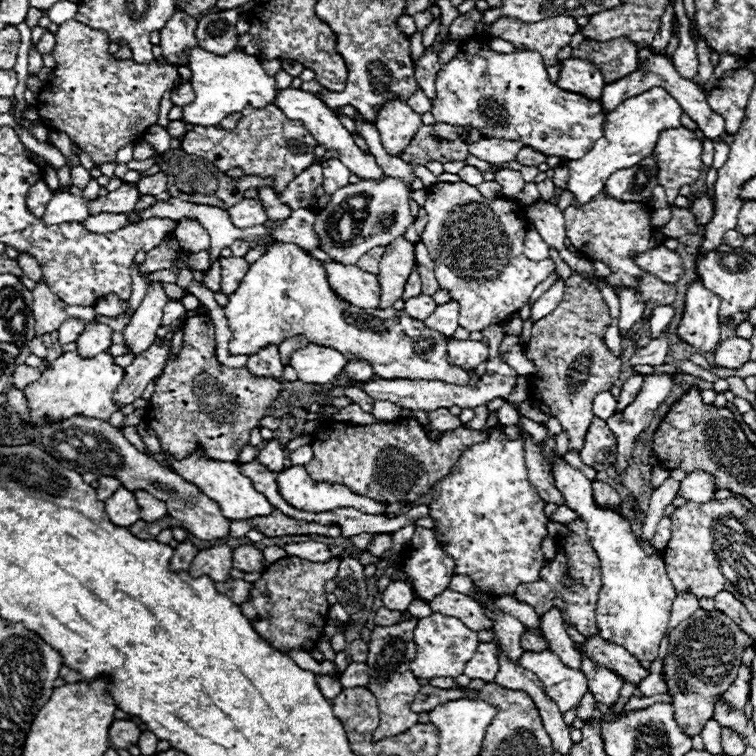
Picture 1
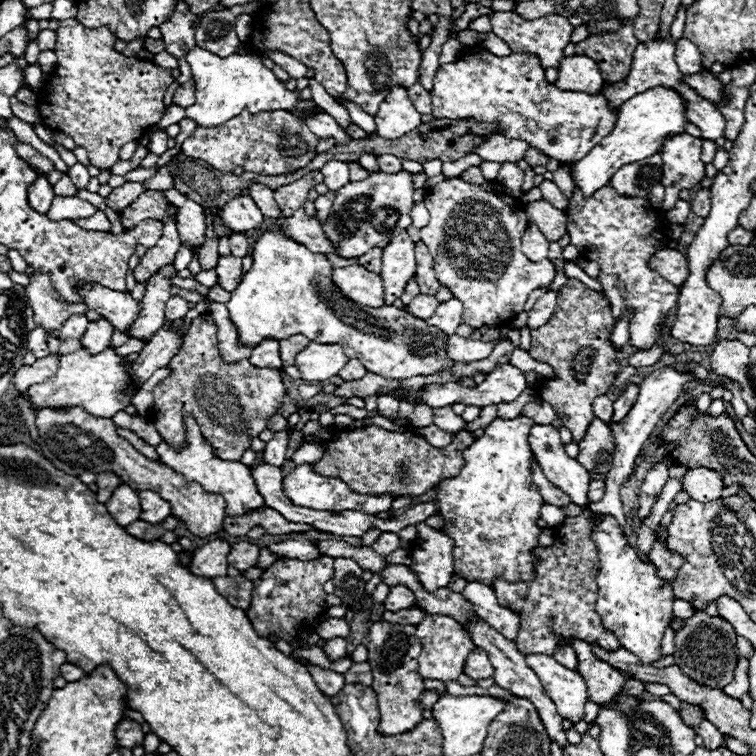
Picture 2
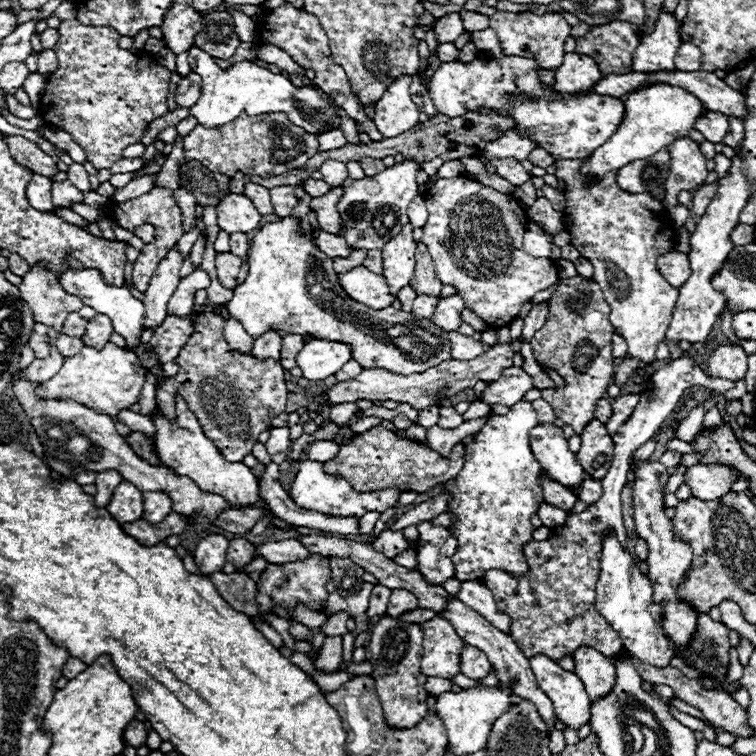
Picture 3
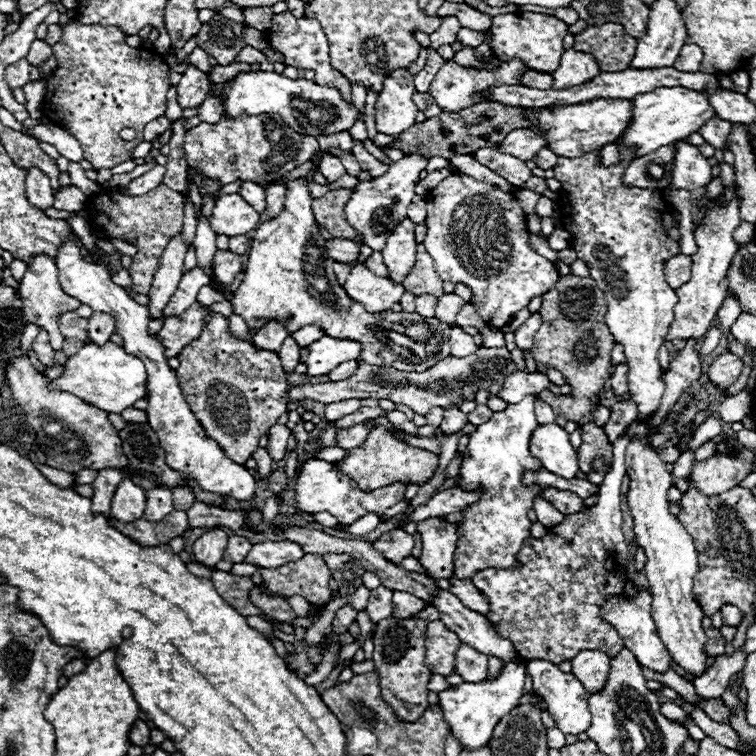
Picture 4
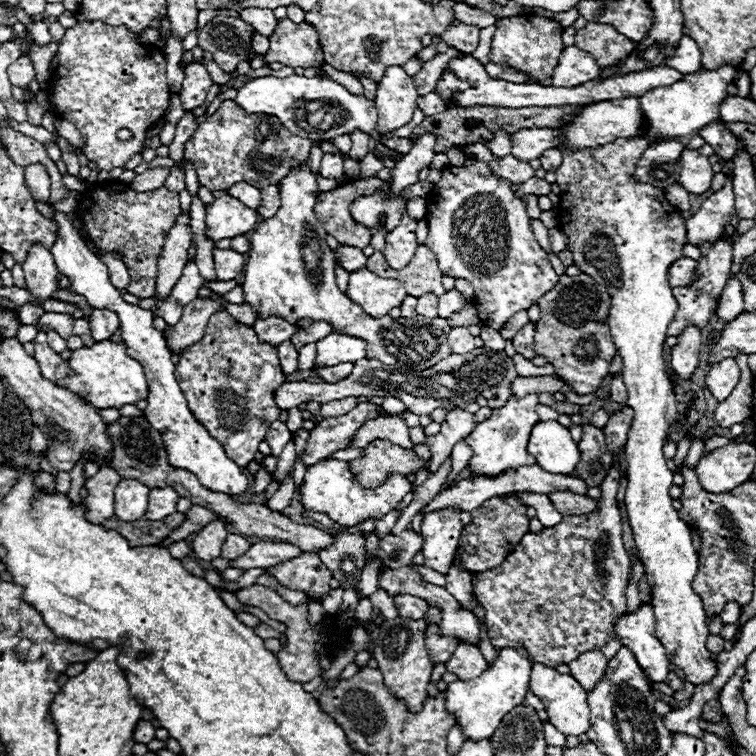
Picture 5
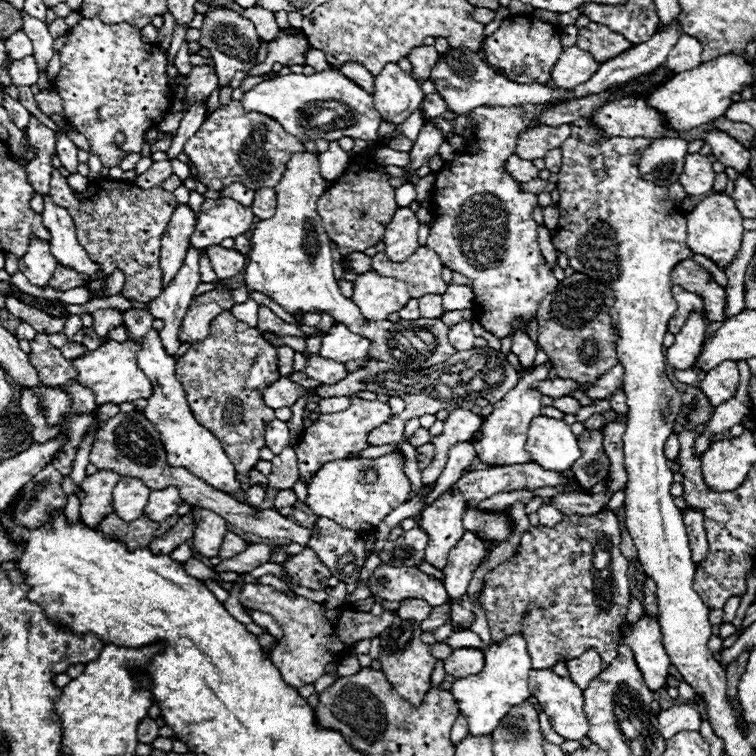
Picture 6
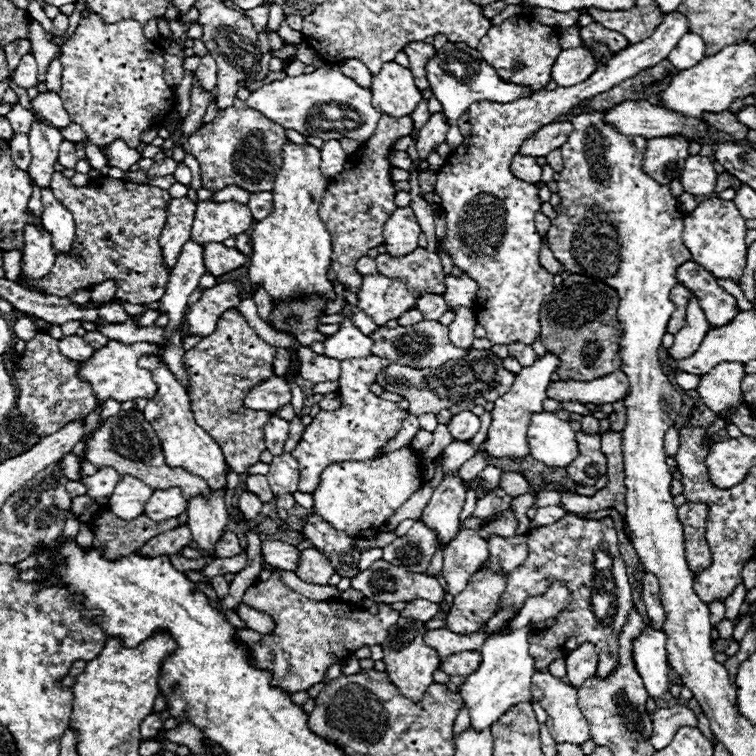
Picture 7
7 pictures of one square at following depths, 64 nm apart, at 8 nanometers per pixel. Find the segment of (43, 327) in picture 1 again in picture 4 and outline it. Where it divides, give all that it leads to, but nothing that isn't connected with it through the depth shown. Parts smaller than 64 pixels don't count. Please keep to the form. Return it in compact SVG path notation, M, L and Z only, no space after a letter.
M38 254L38 256L32 258L32 262L28 262L26 274L24 274L22 282L20 282L20 292L22 292L22 316L24 316L24 320L30 322L30 324L44 326L48 330L51 347L56 351L61 350L64 338L62 338L56 318L62 312L76 310L80 306L80 302L62 292L60 282L58 282L58 268L56 268L56 264L54 264L54 260L50 256Z

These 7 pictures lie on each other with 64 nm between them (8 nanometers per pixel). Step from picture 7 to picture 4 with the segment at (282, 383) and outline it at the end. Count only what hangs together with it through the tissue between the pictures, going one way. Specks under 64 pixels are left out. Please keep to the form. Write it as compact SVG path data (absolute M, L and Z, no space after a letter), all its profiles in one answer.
M506 346L502 348L478 348L472 356L466 358L456 358L448 356L440 360L436 366L428 368L426 372L400 372L396 368L386 368L386 366L374 366L366 362L358 362L356 372L348 380L340 382L326 382L326 384L298 384L290 386L286 392L286 402L300 402L304 398L330 404L346 398L388 398L396 404L406 404L412 408L416 414L426 414L430 408L440 406L440 408L460 408L462 402L472 400L476 390L486 390L488 392L488 406L490 410L504 410L506 402L498 396L502 390L504 380L516 370L516 366L510 362L510 352Z

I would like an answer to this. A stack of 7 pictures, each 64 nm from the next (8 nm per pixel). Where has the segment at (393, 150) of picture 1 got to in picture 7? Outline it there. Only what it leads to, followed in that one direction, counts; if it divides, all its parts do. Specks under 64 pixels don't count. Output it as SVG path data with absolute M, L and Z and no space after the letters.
M388 62L378 74L372 76L372 104L388 116L408 116L422 100L408 68Z

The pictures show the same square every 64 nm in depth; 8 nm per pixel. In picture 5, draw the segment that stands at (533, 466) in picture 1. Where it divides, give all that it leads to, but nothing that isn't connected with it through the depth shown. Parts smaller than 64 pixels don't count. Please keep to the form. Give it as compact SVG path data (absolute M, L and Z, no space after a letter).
M550 492L548 498L552 500L554 508L562 516L572 516L572 514L588 514L598 508L598 500L574 492Z

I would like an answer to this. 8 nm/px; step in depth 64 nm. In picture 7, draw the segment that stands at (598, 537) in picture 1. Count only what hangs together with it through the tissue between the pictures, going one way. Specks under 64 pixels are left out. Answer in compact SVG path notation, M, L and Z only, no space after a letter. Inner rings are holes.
M554 412L532 414L528 428L530 456L546 466L568 466L578 456L576 434L566 420L560 420ZM646 626L642 634L634 640L632 658L638 674L642 676L644 688L650 698L658 700L670 690L668 678L668 658L666 658L666 634Z

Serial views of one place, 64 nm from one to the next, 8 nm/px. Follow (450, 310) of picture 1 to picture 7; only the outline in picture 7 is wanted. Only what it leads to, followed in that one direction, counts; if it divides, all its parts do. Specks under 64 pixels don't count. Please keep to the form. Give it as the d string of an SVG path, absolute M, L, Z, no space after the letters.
M462 272L460 276L446 276L446 292L444 292L444 300L448 302L450 308L456 306L474 306L476 300L476 292L478 292L478 284L474 278L470 278L466 272Z

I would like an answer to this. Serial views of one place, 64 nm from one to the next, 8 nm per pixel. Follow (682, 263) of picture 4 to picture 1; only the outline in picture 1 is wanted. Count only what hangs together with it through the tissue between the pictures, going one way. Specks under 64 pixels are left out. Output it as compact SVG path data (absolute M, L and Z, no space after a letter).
M658 246L652 252L644 252L634 260L640 268L646 268L646 272L652 272L654 276L668 284L676 284L678 278L684 274L682 258L674 250L668 250L666 246Z

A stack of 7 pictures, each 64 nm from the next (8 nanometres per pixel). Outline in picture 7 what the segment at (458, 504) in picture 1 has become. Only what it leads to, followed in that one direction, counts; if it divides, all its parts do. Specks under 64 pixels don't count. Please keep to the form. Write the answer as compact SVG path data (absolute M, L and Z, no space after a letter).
M546 352L544 356L538 356L532 366L522 368L518 374L514 374L514 384L512 388L500 396L500 400L494 402L492 410L492 424L488 430L488 440L486 440L486 452L488 456L494 458L514 458L514 456L526 456L528 454L528 440L526 440L526 430L530 424L530 416L534 412L542 410L542 402L548 398L546 390L550 386L550 376L556 372L560 366L560 358L552 352Z

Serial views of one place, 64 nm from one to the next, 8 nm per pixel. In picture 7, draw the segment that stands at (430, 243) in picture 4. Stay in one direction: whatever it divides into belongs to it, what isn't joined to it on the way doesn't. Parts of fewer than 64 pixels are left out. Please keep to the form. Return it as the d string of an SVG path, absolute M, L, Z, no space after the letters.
M674 10L664 16L664 22L648 40L630 44L616 52L606 66L598 66L588 80L572 88L540 90L530 98L520 98L508 104L480 100L468 108L472 130L464 138L462 146L452 150L444 166L436 172L438 180L434 192L442 198L442 210L446 216L444 246L448 254L460 270L480 282L474 312L478 324L486 328L486 338L492 344L524 342L532 346L534 340L540 338L542 302L554 290L554 276L538 262L542 244L534 226L534 214L542 206L538 186L516 180L510 172L512 156L520 150L520 144L542 126L558 122L560 116L568 116L584 100L598 96L620 84L620 80L664 60L686 32L686 16Z

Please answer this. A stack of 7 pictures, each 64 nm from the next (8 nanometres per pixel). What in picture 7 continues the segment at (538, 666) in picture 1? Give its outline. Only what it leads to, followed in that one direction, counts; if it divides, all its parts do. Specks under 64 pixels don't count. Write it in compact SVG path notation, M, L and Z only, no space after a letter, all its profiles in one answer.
M536 672L532 676L532 696L546 714L554 742L568 742L582 746L590 740L590 728L576 704L576 688L554 678L550 672Z

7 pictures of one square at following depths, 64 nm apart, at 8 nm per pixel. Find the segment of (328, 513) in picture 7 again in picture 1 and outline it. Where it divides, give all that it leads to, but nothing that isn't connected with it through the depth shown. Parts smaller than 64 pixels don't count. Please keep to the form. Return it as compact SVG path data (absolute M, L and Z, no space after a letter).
M292 466L288 470L282 470L278 476L278 488L280 488L280 494L284 496L284 500L288 500L288 504L292 504L294 508L304 508L306 512L328 512L328 510L336 510L336 508L356 508L366 514L384 514L386 506L388 506L382 502L374 502L368 496L354 494L350 488L346 488L342 484L316 482L308 476L304 466Z

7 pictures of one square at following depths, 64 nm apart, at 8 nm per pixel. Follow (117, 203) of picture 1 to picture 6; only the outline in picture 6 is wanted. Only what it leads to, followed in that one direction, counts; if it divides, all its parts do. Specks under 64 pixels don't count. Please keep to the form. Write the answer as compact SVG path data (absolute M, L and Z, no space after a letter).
M160 160L160 162L154 162L144 174L136 176L134 184L138 184L140 188L154 188L154 186L160 186L164 178L168 178L172 174L172 164L170 160Z

